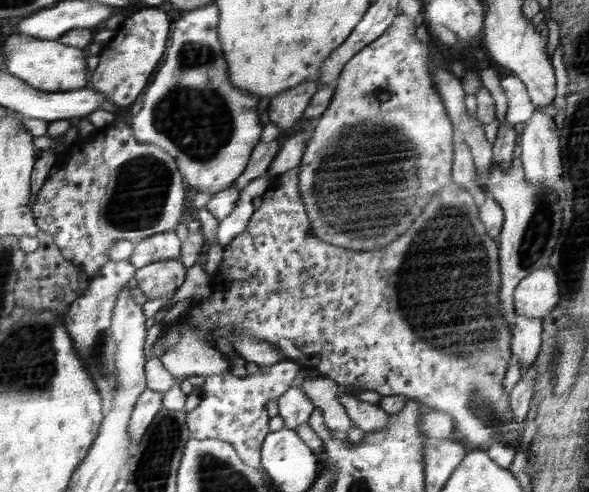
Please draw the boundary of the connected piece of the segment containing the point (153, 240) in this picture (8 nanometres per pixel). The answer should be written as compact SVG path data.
M163 232L137 242L128 261L139 269L156 261L179 260L180 258L180 238L175 232Z

